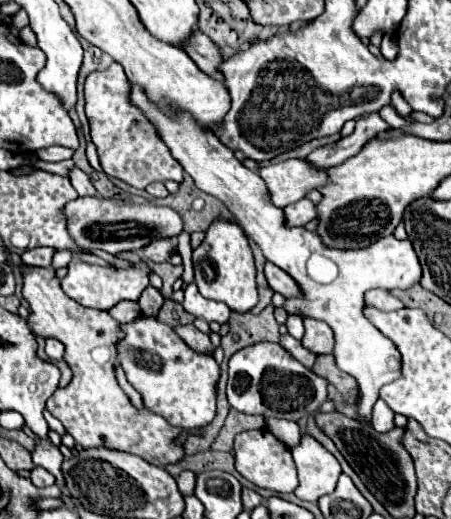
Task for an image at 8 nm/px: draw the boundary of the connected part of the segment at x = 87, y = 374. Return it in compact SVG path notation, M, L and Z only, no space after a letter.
M23 268L23 298L29 302L27 324L35 336L55 338L65 346L63 360L73 370L69 386L59 388L49 400L49 412L61 420L65 430L83 448L99 444L123 452L131 452L155 466L177 464L185 456L185 448L177 444L181 428L163 420L149 410L137 410L115 378L117 344L123 340L121 324L103 310L83 308L69 300L61 290L61 282L53 268Z

